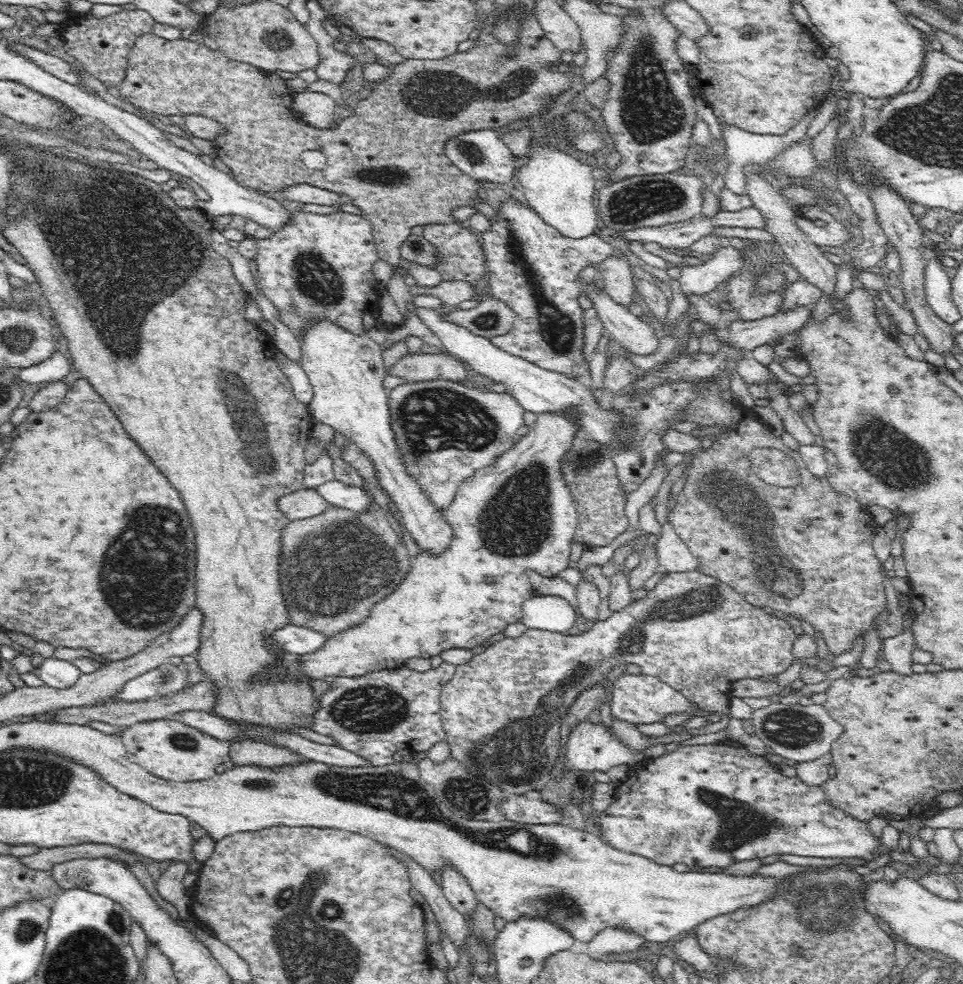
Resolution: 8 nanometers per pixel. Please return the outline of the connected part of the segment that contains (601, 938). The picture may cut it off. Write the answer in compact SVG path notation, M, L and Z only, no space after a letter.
M603 928L594 933L590 940L577 942L572 948L588 953L598 959L608 959L609 956L635 952L636 946L642 946L646 940L633 932L621 928Z

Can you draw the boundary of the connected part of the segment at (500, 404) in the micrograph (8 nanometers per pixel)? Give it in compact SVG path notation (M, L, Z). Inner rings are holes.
M448 379L401 382L387 390L391 425L406 469L446 511L454 488L470 476L470 468L490 464L496 454L510 448L524 423L523 410L506 392L486 386L470 388Z

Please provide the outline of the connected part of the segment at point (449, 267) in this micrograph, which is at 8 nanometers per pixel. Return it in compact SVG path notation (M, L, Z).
M457 222L450 224L425 224L422 225L424 237L438 247L440 260L434 266L444 279L460 279L466 281L472 286L486 285L487 268L483 262L483 250L481 250L481 241L468 228L460 226Z

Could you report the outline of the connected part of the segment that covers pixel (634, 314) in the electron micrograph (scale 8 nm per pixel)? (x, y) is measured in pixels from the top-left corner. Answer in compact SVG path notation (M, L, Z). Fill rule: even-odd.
M585 284L583 292L593 302L604 330L610 332L612 340L616 340L623 350L635 355L655 352L659 339L635 308L616 305L603 290L592 284Z

